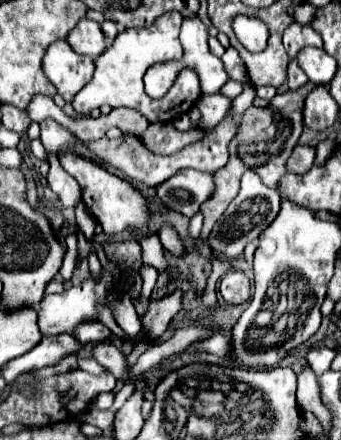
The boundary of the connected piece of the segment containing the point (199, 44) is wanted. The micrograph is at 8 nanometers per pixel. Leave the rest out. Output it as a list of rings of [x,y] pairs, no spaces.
[[[199,17],[183,21],[179,35],[183,45],[183,65],[197,73],[201,83],[201,95],[219,93],[219,89],[229,81],[221,59],[209,53],[207,37],[209,31]]]

